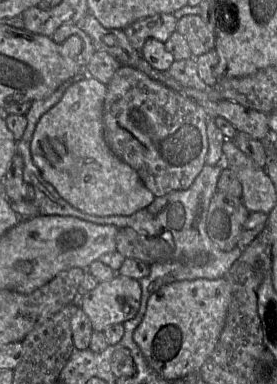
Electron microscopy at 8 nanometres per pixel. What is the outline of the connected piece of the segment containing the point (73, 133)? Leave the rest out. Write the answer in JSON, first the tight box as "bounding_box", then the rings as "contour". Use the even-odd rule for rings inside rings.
{"bounding_box":[31,75,155,216],"contour":[[[88,75],[74,78],[60,101],[39,119],[31,142],[31,157],[43,179],[76,209],[95,216],[131,215],[150,205],[155,195],[143,184],[137,172],[117,157],[104,138],[103,105],[107,86]]]}

